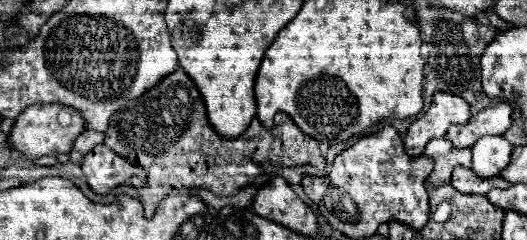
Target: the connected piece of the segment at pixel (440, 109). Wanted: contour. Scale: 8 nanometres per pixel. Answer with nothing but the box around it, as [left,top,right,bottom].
[405,92,471,156]

